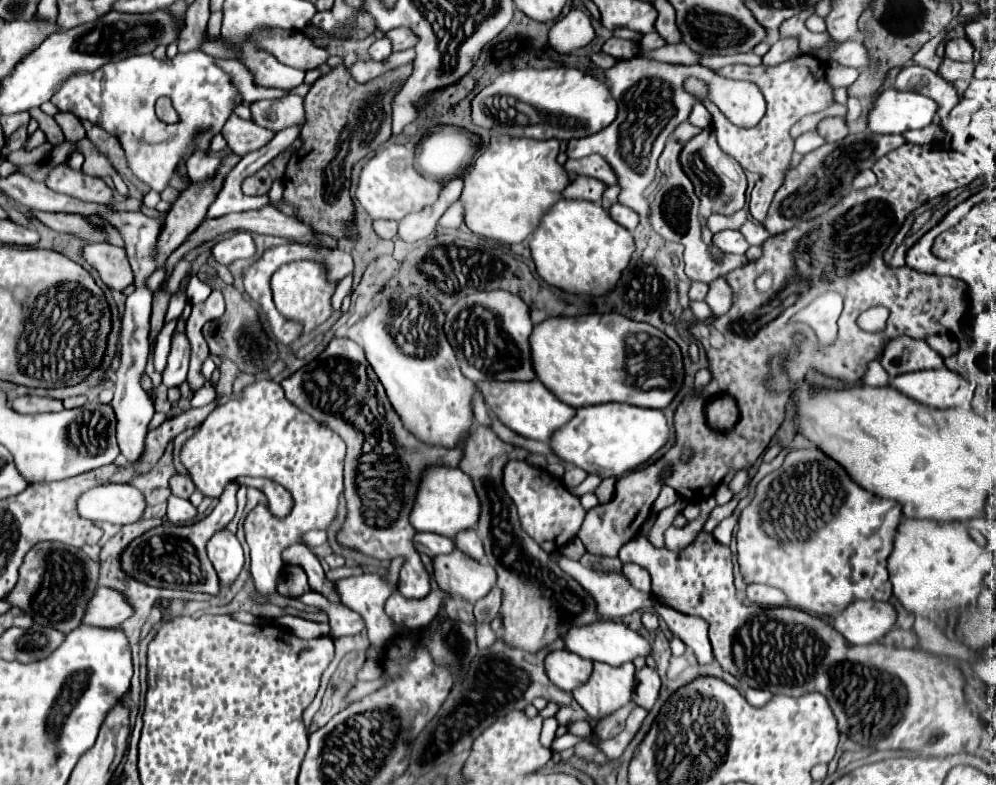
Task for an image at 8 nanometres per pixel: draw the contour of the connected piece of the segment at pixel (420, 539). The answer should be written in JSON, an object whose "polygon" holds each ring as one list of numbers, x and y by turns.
{"polygon":[[417,532,413,536,413,546,417,548,417,552,427,554,429,558,435,558,439,554,449,554,455,550,455,544,451,538,445,538,441,534,433,534,433,532]]}

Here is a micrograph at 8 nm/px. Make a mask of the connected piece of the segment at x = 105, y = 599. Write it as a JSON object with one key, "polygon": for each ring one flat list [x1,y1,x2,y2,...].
{"polygon":[[97,588,93,600,87,606,83,624,99,628,119,628,127,618,133,616,133,606,125,600,125,594,115,588]]}

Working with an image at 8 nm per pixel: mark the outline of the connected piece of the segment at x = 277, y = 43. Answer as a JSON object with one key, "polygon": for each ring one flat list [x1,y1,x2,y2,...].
{"polygon":[[261,30,261,34,255,34,255,40,281,64,303,72,323,66,329,58,329,52,315,46,313,40,301,30]]}

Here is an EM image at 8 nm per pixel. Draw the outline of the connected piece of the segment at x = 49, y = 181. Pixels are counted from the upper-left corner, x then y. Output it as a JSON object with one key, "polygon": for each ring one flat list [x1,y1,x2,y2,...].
{"polygon":[[67,162,55,166,45,178,45,184,55,192,63,192,85,202,111,204,111,188,101,178,75,172]]}

